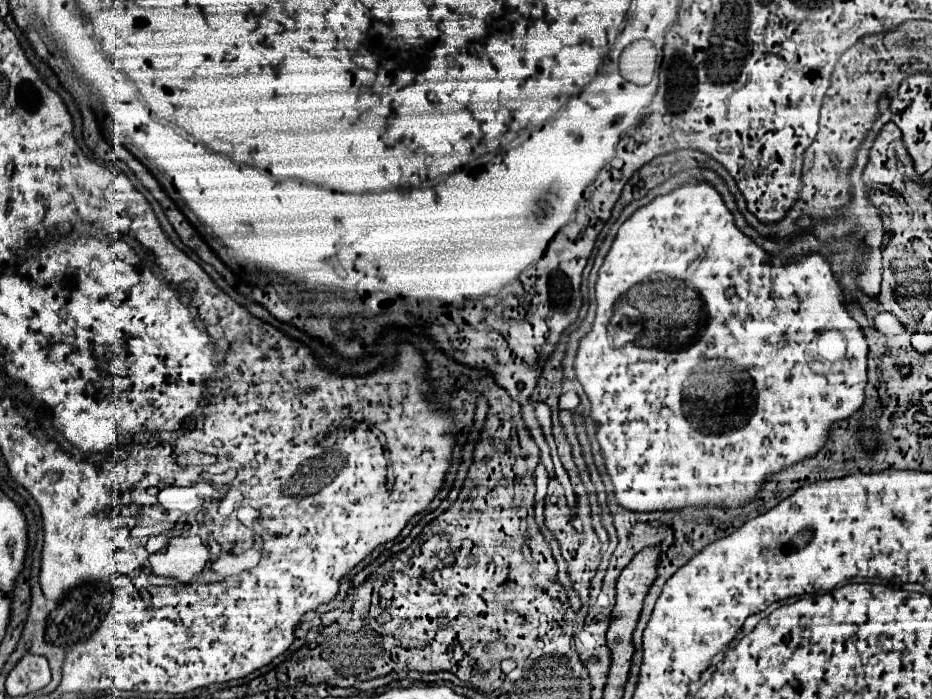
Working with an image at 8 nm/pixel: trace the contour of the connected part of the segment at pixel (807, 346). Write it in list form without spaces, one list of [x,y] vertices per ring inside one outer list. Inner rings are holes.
[[[691,178],[689,182],[671,190],[669,194],[661,194],[647,206],[637,208],[635,214],[621,224],[613,240],[613,246],[609,254],[605,256],[603,266],[599,270],[597,284],[595,284],[595,300],[597,300],[595,322],[593,322],[591,332],[579,340],[573,370],[591,402],[591,418],[597,420],[595,424],[597,442],[601,446],[605,470],[615,488],[615,500],[619,506],[627,510],[669,512],[669,510],[681,510],[687,506],[689,508],[715,506],[721,510],[741,508],[755,500],[757,492],[767,482],[767,478],[781,472],[783,468],[789,468],[807,458],[813,458],[829,442],[833,424],[847,420],[865,402],[869,344],[861,326],[853,320],[853,316],[847,310],[847,304],[843,302],[845,300],[843,288],[839,286],[839,280],[833,274],[827,258],[823,254],[811,252],[779,266],[773,264],[773,256],[735,226],[733,214],[725,206],[721,194],[707,180],[699,182]],[[653,276],[663,276],[671,280],[647,280]],[[711,362],[717,362],[717,364],[727,362],[727,368],[711,366]]]

